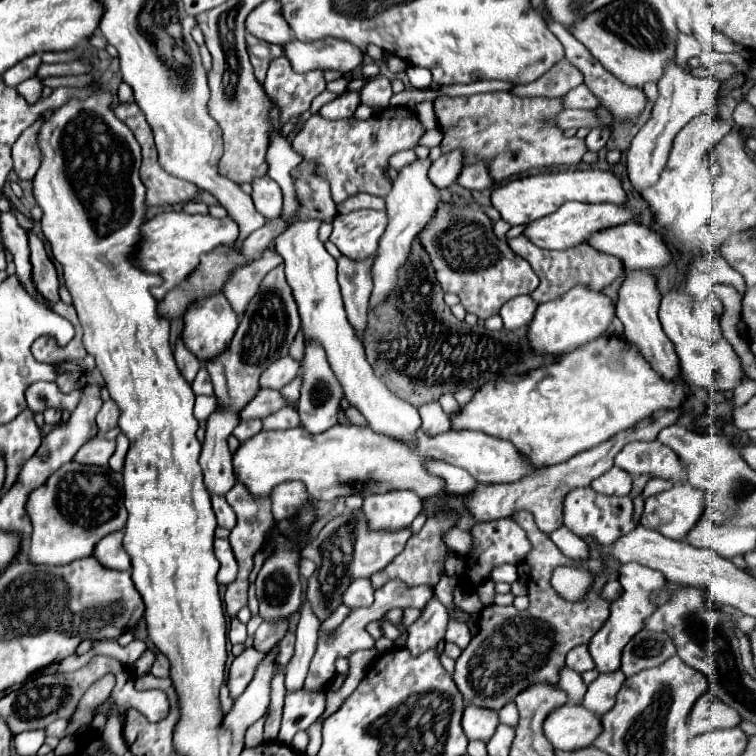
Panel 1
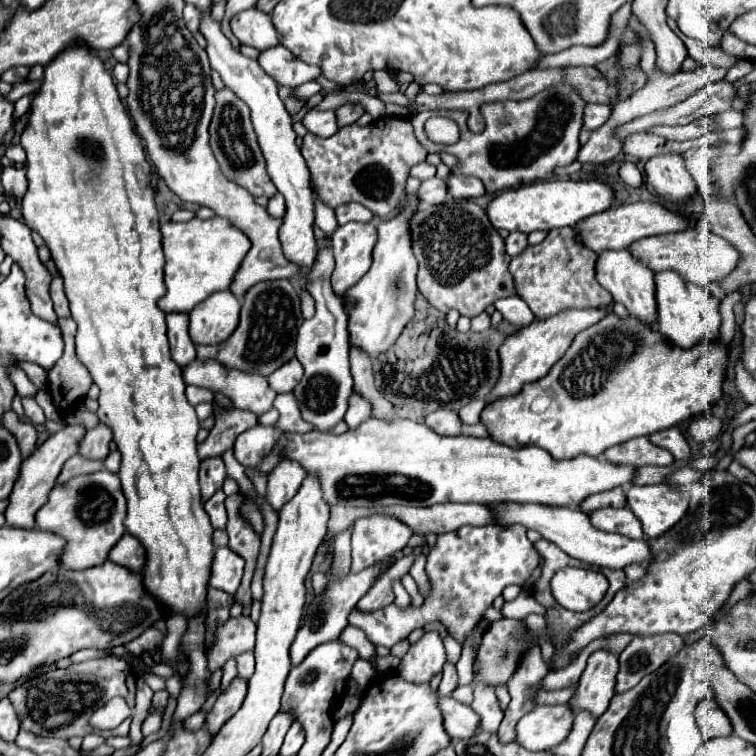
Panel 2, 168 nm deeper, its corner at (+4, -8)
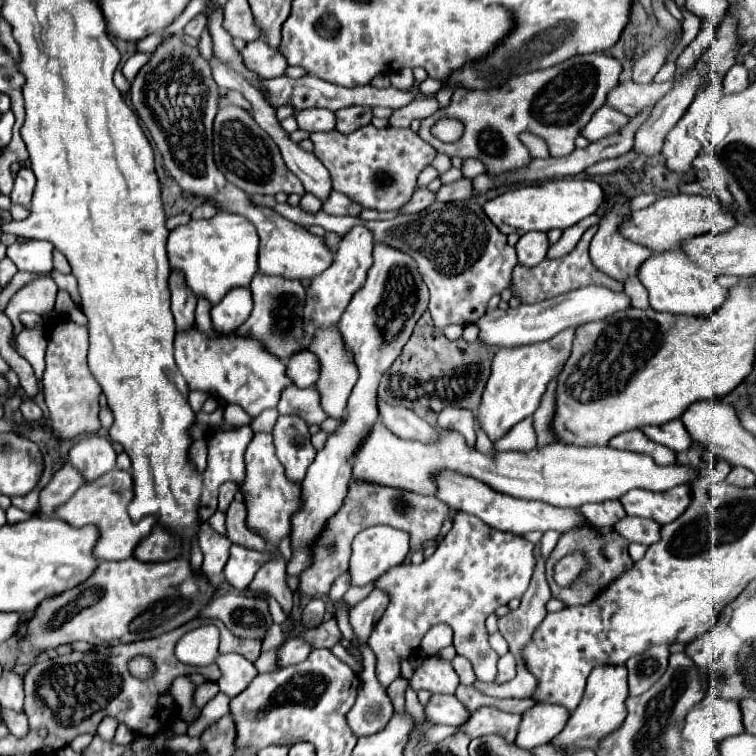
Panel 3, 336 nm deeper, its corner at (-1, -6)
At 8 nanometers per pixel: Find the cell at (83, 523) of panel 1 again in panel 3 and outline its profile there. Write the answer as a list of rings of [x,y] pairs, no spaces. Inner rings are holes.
[[[111,470],[103,474],[99,480],[95,480],[95,484],[83,484],[73,494],[73,498],[67,504],[63,504],[63,508],[57,508],[55,516],[69,522],[71,526],[87,526],[87,524],[99,526],[101,538],[99,538],[99,544],[95,546],[95,556],[99,556],[99,560],[125,560],[133,556],[133,550],[137,548],[137,544],[143,538],[147,538],[153,526],[157,524],[155,516],[149,516],[149,520],[141,520],[137,524],[131,522],[127,514],[127,504],[131,500],[133,500],[131,474],[123,470]]]

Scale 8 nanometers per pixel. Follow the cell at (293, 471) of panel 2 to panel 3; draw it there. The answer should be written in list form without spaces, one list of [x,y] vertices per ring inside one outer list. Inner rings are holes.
[[[297,414],[279,416],[277,424],[273,426],[273,444],[277,450],[277,458],[285,466],[287,478],[295,482],[303,480],[317,452],[309,438],[311,434],[307,430],[307,424]]]

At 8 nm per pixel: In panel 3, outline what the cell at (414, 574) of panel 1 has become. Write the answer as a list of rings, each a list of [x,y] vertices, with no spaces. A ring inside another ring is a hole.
[[[373,590],[363,602],[359,602],[357,606],[351,608],[349,612],[349,624],[355,632],[355,638],[351,642],[351,648],[361,650],[361,644],[367,644],[367,638],[373,630],[373,626],[379,622],[379,616],[385,612],[387,608],[387,594]]]

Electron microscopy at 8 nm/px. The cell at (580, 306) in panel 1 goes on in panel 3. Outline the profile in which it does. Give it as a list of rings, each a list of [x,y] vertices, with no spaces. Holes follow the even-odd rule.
[[[569,328],[567,332],[561,332],[559,336],[547,340],[547,342],[519,346],[519,348],[501,348],[495,354],[493,366],[491,366],[491,376],[487,380],[487,386],[485,386],[485,392],[481,396],[481,404],[477,410],[477,424],[491,438],[491,442],[499,440],[517,422],[521,422],[523,418],[531,416],[537,410],[539,400],[541,400],[551,376],[555,376],[555,372],[559,372],[559,364],[563,364],[563,360],[567,360],[571,354],[573,332],[575,330]]]

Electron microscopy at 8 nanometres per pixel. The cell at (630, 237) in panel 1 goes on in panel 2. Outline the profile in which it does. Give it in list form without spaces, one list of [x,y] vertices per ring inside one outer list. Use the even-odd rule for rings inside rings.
[[[682,230],[682,232],[674,232],[674,234],[642,238],[634,244],[630,244],[628,252],[654,272],[674,270],[682,278],[686,278],[688,282],[694,282],[698,286],[706,286],[710,282],[716,282],[716,280],[728,276],[738,264],[738,252],[730,246],[730,242],[716,236],[712,230],[704,230],[704,232]]]

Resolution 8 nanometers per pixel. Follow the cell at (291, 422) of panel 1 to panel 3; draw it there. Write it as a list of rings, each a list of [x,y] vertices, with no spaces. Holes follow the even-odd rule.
[[[289,386],[281,394],[277,410],[279,414],[299,414],[303,416],[303,420],[307,420],[307,424],[321,424],[325,418],[329,418],[327,412],[323,412],[321,408],[321,394],[313,386],[311,388]]]

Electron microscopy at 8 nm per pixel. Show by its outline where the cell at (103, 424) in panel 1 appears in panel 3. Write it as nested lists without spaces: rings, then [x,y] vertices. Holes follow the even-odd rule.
[[[85,434],[69,450],[69,464],[81,472],[85,482],[95,482],[115,468],[115,450],[105,436]]]

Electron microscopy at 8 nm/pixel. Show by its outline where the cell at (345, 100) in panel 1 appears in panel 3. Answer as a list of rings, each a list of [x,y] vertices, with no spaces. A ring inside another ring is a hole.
[[[309,108],[307,112],[297,112],[295,120],[305,132],[329,132],[335,128],[335,116],[325,108]]]

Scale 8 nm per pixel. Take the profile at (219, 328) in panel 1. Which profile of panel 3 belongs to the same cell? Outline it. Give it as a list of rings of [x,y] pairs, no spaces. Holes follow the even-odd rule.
[[[235,288],[227,292],[227,296],[211,310],[213,330],[219,334],[235,332],[249,318],[251,310],[253,310],[253,300],[249,288]]]

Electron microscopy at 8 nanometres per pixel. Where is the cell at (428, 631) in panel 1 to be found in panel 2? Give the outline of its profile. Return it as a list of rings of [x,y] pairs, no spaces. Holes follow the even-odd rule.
[[[436,630],[424,632],[424,636],[410,646],[408,654],[398,666],[398,674],[410,682],[430,682],[430,678],[442,670],[446,652],[442,638]]]

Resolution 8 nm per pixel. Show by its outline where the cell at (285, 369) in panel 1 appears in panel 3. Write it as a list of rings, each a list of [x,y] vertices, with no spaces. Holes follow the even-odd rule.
[[[303,350],[291,356],[291,360],[287,362],[287,376],[295,382],[295,386],[307,388],[315,386],[315,382],[319,380],[319,368],[319,358],[313,352]]]

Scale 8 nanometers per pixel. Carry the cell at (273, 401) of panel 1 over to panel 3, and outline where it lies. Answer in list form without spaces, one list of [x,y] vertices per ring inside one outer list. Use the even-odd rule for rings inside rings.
[[[197,440],[197,442],[193,442],[193,444],[189,446],[189,458],[191,458],[191,462],[195,464],[197,472],[203,472],[203,468],[205,468],[205,458],[207,458],[207,450],[205,450],[203,440]]]

